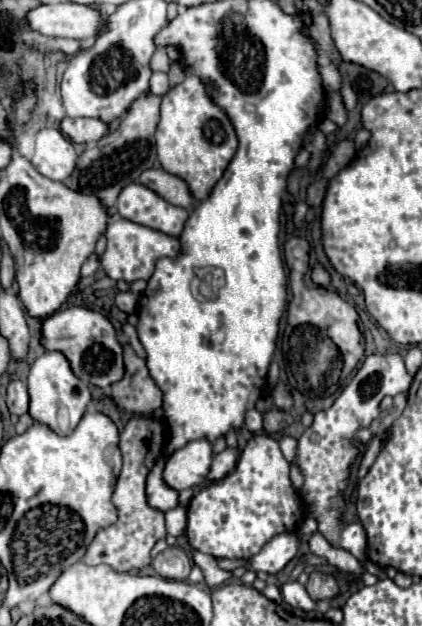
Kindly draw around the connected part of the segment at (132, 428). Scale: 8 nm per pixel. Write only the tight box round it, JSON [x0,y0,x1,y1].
[84,416,168,572]

